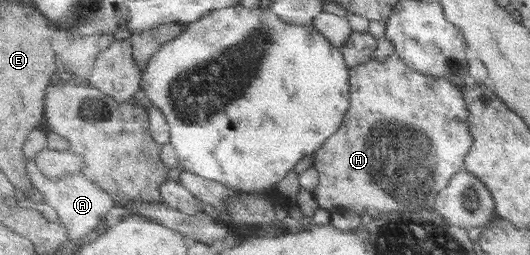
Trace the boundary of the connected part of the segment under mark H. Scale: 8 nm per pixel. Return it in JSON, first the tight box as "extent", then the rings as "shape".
{"extent":[313,52,474,220],"shape":[[[397,52],[386,61],[372,58],[352,67],[350,84],[351,106],[343,124],[315,153],[319,184],[313,194],[319,207],[330,215],[340,211],[351,211],[360,216],[372,214],[374,220],[390,212],[436,209],[440,192],[465,168],[467,154],[474,144],[464,88],[448,78],[414,70]]]}

